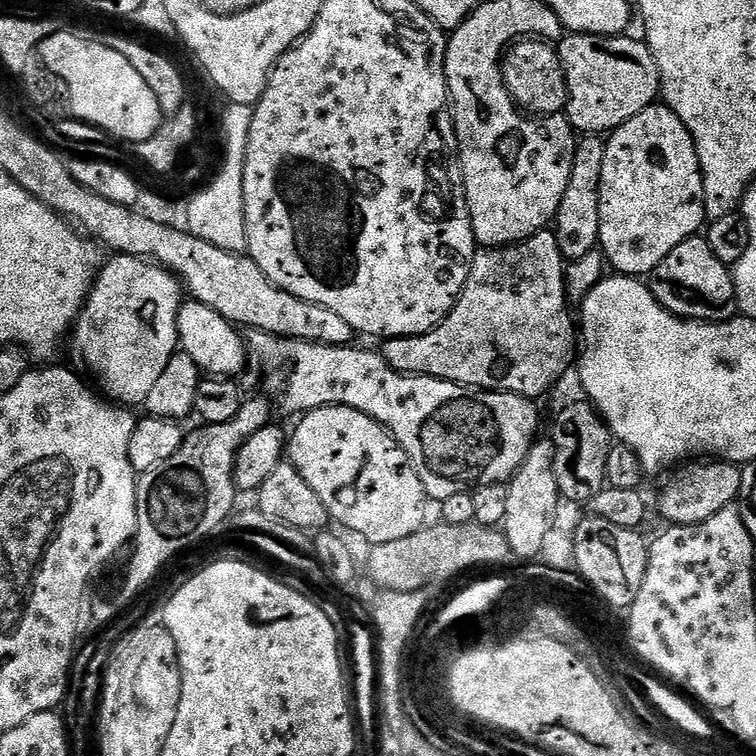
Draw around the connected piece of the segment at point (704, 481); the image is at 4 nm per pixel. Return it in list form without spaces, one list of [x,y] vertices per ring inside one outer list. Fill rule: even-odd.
[[[712,458],[707,462],[685,463],[677,467],[672,474],[660,492],[660,516],[668,520],[664,522],[669,525],[701,524],[706,522],[706,518],[714,518],[718,510],[726,510],[737,503],[742,486],[741,465]]]

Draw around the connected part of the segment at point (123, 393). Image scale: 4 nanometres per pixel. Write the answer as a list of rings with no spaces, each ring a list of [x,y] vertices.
[[[119,254],[111,258],[113,260],[105,268],[101,267],[97,271],[92,291],[88,293],[84,308],[71,329],[70,340],[76,343],[76,352],[80,355],[81,362],[100,383],[99,391],[109,401],[121,406],[143,405],[148,399],[150,389],[157,384],[162,370],[166,370],[166,362],[170,362],[170,358],[178,350],[178,314],[182,303],[182,285],[171,272],[155,262],[139,256]]]

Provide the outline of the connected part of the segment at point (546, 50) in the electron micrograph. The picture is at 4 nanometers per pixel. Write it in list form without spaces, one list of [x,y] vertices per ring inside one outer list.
[[[535,38],[521,39],[509,47],[501,68],[508,93],[523,111],[536,116],[557,115],[567,107],[565,70],[553,45]]]

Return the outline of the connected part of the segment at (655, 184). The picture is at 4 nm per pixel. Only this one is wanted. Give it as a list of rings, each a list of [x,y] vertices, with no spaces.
[[[663,103],[651,104],[630,122],[618,126],[606,140],[606,159],[602,162],[600,183],[600,243],[607,263],[617,273],[647,277],[682,242],[705,227],[704,187],[696,143],[686,126]]]

